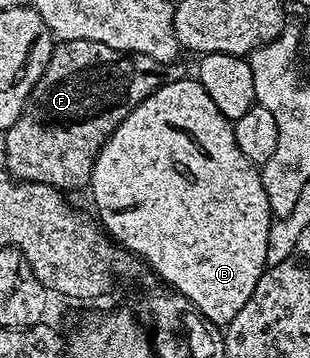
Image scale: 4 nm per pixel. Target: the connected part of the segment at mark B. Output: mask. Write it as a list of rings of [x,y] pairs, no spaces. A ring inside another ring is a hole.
[[[186,78],[179,82],[163,84],[160,88],[153,91],[147,99],[139,102],[127,118],[123,118],[120,126],[109,135],[109,140],[101,148],[97,156],[97,161],[93,167],[93,204],[97,207],[95,211],[96,219],[102,229],[113,237],[116,243],[129,252],[134,252],[141,257],[150,268],[156,272],[160,281],[169,283],[168,287],[172,291],[185,296],[197,307],[201,315],[206,316],[212,324],[224,326],[247,306],[247,298],[251,298],[251,290],[255,290],[255,282],[265,273],[267,267],[267,246],[269,245],[269,226],[271,223],[271,213],[267,194],[263,190],[263,182],[258,165],[252,164],[247,158],[243,158],[243,150],[235,142],[233,125],[223,114],[219,114],[215,102],[211,102],[211,97],[207,95],[207,90],[195,78]]]

